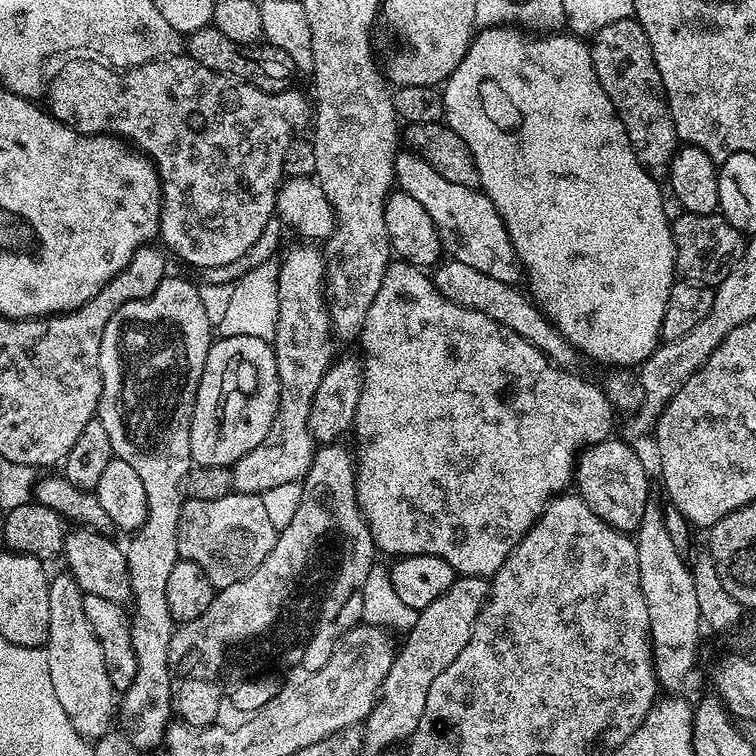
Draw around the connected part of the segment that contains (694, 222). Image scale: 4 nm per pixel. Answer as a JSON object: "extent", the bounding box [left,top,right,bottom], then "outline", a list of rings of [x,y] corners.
{"extent":[671,211,746,286],"outline":[[[681,211],[680,217],[671,221],[672,226],[672,245],[676,251],[676,272],[679,273],[685,281],[693,284],[707,284],[709,286],[720,285],[734,269],[739,266],[744,258],[744,249],[746,247],[745,233],[739,230],[725,220],[720,214],[694,214],[693,212]]]}

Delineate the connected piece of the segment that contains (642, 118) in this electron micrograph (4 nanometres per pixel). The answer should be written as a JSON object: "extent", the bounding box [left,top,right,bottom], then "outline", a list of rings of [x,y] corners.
{"extent":[590,18,678,177],"outline":[[[635,18],[610,22],[610,26],[602,26],[602,30],[591,37],[590,51],[598,82],[622,122],[638,162],[652,176],[667,177],[678,151],[678,137],[646,30],[642,30]]]}

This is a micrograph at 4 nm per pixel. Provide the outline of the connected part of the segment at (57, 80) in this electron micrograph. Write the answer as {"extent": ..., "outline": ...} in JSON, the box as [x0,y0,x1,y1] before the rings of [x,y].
{"extent":[46,54,300,270],"outline":[[[177,54],[162,60],[152,60],[149,64],[140,64],[136,68],[117,70],[104,62],[97,62],[92,58],[72,58],[69,64],[60,68],[56,77],[49,79],[46,84],[47,107],[51,115],[57,120],[76,129],[83,136],[103,136],[105,134],[118,134],[119,139],[127,142],[131,147],[139,150],[156,165],[156,172],[160,175],[160,234],[159,239],[164,240],[163,247],[173,252],[180,260],[193,264],[199,270],[212,267],[226,266],[234,263],[242,257],[250,246],[258,240],[262,230],[272,217],[276,216],[276,193],[280,191],[280,185],[285,179],[284,159],[288,145],[293,138],[288,133],[288,124],[284,124],[284,118],[288,112],[284,111],[284,104],[300,104],[296,100],[296,90],[285,90],[279,94],[264,92],[250,83],[241,82],[231,76],[215,73],[214,70],[205,68],[194,61],[187,54]]]}

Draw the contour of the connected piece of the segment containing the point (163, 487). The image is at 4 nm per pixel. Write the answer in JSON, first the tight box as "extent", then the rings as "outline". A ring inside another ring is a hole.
{"extent":[98,275,214,748],"outline":[[[165,275],[164,281],[150,294],[141,300],[126,302],[122,310],[106,322],[106,330],[102,330],[100,343],[100,373],[102,374],[102,394],[98,418],[102,426],[110,434],[110,446],[115,459],[127,462],[142,478],[142,486],[146,489],[148,513],[142,527],[136,529],[132,540],[126,544],[130,582],[132,583],[131,607],[136,607],[130,616],[132,625],[132,641],[134,652],[138,658],[138,670],[134,674],[134,682],[122,694],[118,704],[118,724],[123,735],[135,748],[160,748],[164,742],[165,731],[173,719],[172,671],[169,661],[171,638],[174,631],[174,621],[170,614],[170,606],[166,602],[166,582],[170,578],[170,570],[174,570],[178,554],[178,522],[184,509],[185,477],[193,467],[190,454],[190,426],[192,411],[196,401],[196,391],[202,378],[202,370],[206,366],[208,351],[214,343],[214,324],[208,321],[208,308],[200,297],[200,292],[188,280],[180,276]],[[116,380],[152,380],[152,385],[144,384],[140,392],[132,384],[120,384],[116,388]]]}

